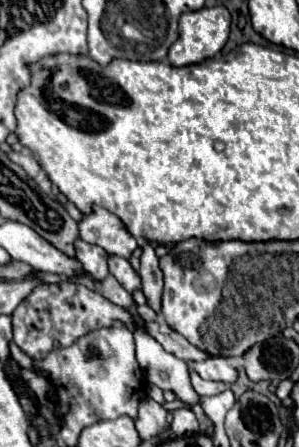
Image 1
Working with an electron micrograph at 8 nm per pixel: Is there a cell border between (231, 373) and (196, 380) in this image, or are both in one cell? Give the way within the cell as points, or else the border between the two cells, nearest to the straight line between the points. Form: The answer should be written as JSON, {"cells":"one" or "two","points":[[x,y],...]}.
{"cells":"two","points":[[190,368],[195,370],[195,372],[198,372],[201,378],[204,378],[205,380],[224,382],[227,387]]}

